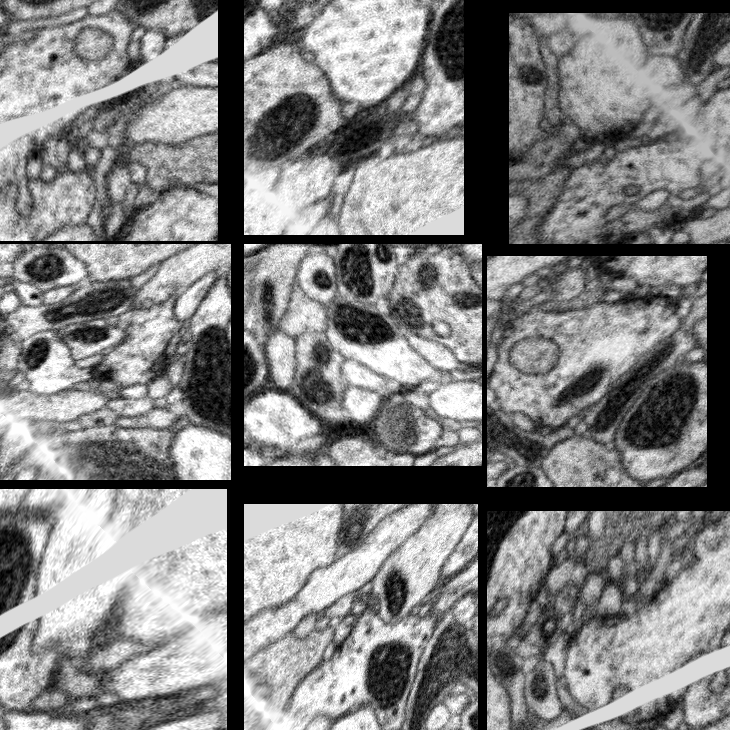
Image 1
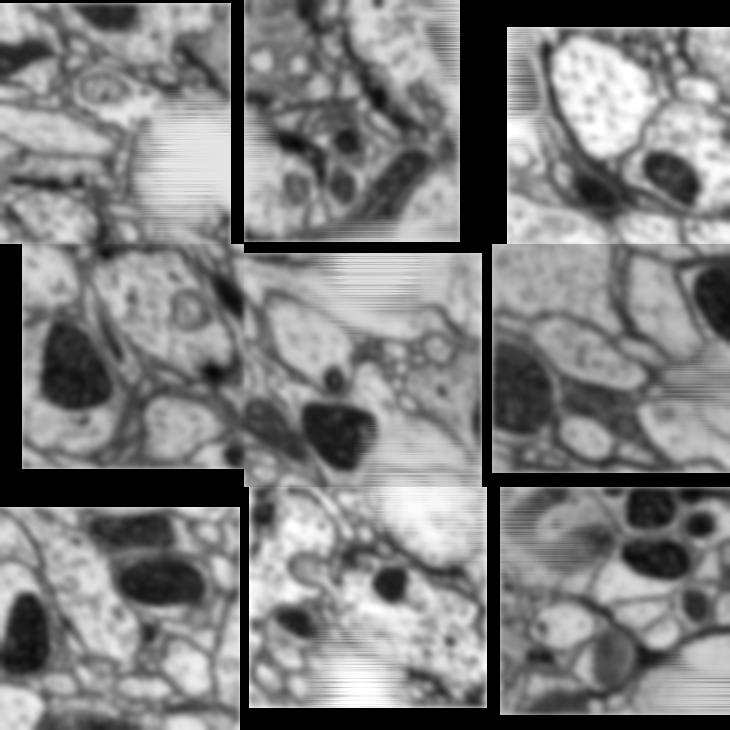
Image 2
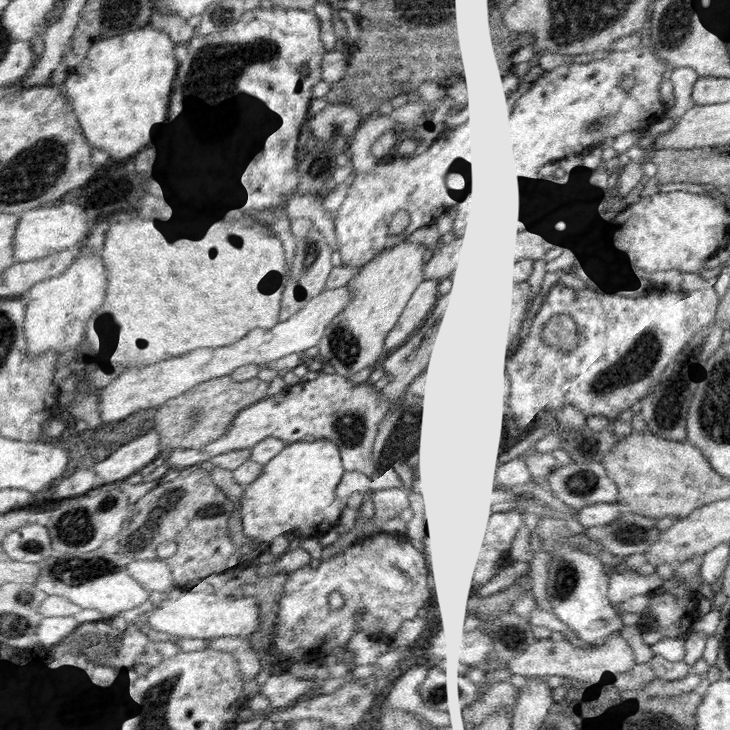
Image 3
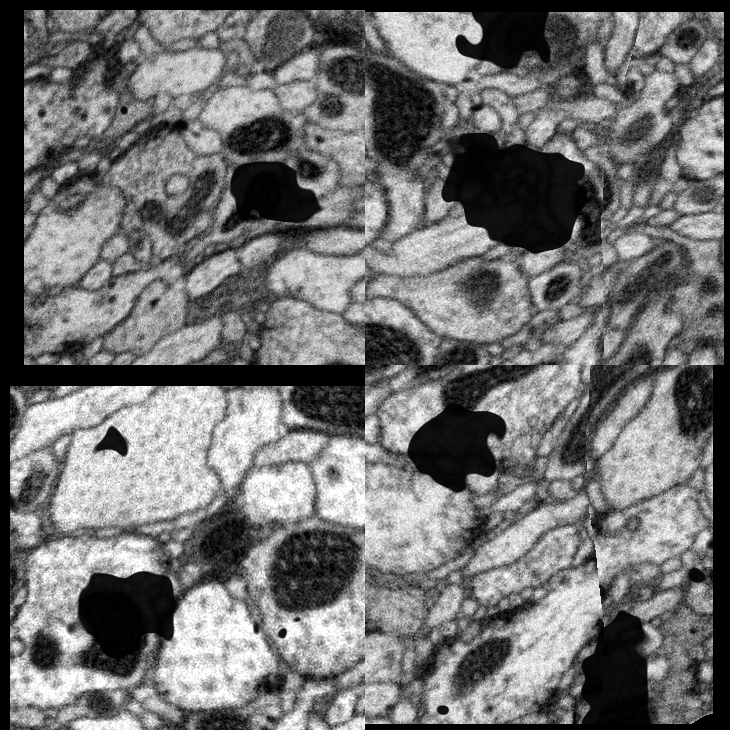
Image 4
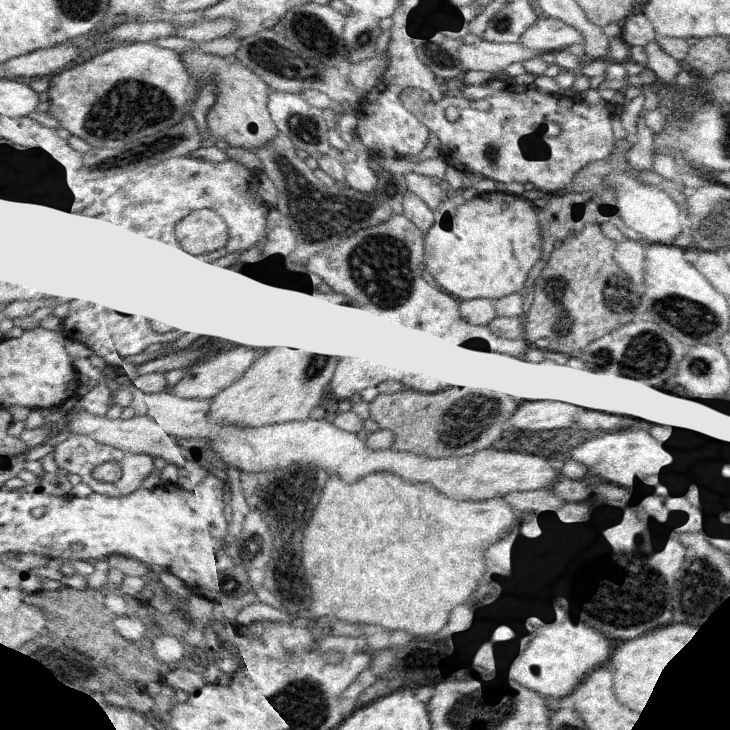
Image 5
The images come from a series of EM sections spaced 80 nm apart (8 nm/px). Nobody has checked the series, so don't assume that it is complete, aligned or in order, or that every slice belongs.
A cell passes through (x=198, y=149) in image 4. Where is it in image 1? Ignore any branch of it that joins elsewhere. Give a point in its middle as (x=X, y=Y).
(x=438, y=355)

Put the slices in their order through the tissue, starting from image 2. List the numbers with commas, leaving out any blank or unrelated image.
2, 5, 1, 3, 4

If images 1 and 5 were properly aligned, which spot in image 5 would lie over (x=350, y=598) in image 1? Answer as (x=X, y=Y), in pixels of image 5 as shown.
(x=340, y=419)

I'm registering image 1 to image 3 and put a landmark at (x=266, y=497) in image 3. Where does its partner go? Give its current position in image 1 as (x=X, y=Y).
(x=583, y=80)

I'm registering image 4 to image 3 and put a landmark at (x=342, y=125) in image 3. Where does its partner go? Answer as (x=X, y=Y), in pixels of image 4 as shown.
(x=701, y=599)

